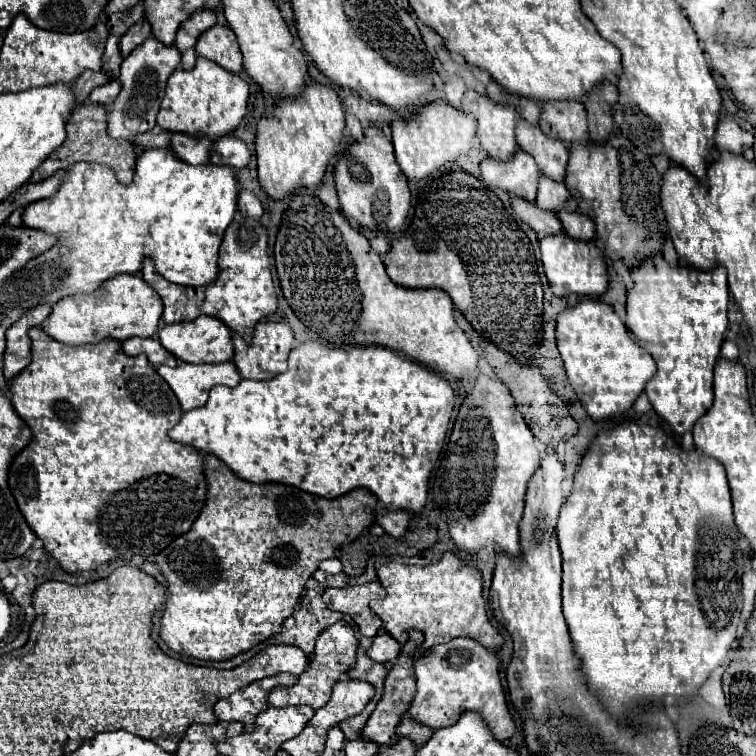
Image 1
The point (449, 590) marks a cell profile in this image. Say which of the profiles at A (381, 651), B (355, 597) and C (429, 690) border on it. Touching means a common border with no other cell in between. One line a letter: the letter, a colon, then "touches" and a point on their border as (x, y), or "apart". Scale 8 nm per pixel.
A: touches (391, 636)
B: touches (375, 599)
C: touches (456, 637)

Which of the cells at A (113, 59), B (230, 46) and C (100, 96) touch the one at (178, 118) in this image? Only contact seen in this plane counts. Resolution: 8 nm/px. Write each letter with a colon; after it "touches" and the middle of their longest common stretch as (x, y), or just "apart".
A: apart
B: touches (219, 64)
C: apart

